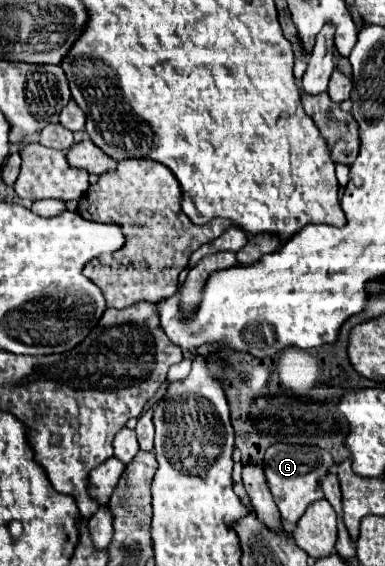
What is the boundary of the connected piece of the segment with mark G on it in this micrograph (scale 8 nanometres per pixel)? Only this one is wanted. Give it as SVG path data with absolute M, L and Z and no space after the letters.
M276 444L270 446L264 454L264 474L270 486L270 492L274 496L274 502L288 522L298 522L304 514L306 506L314 500L320 500L324 496L320 488L322 476L332 468L332 456L316 446L292 446L292 444Z

